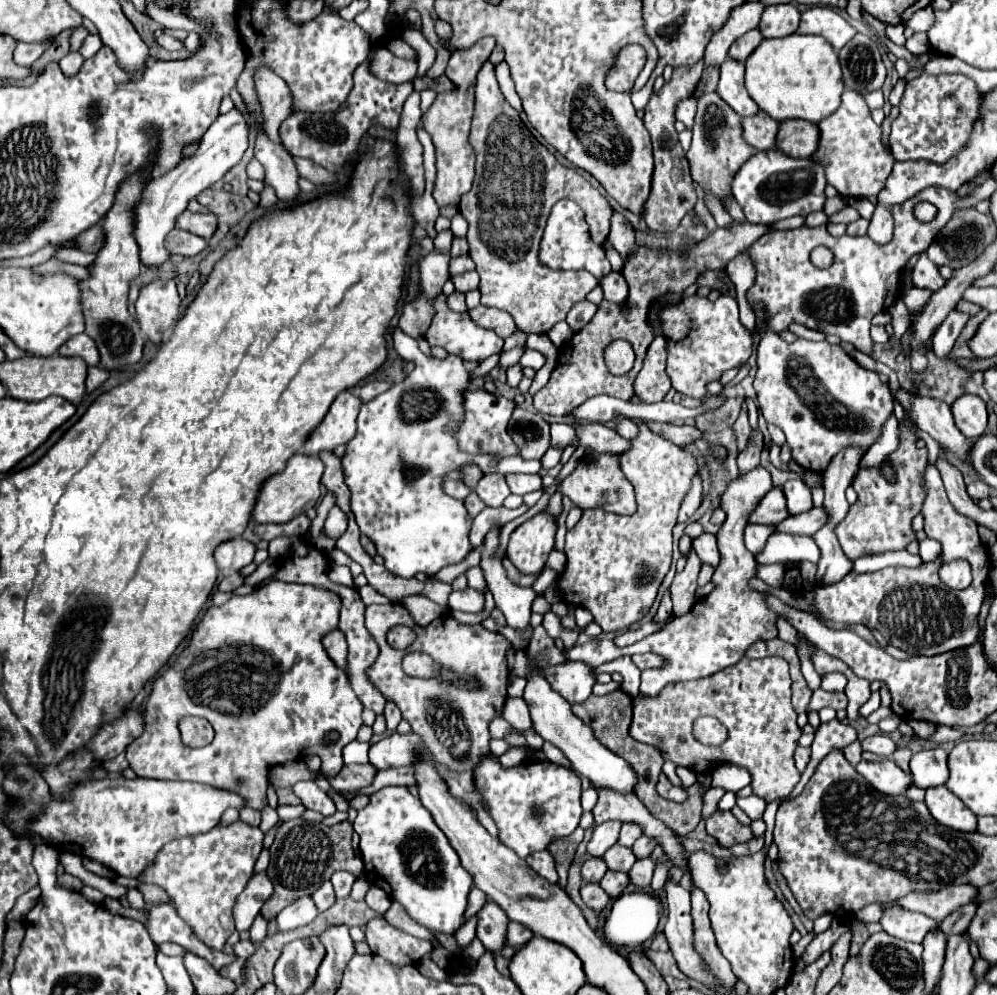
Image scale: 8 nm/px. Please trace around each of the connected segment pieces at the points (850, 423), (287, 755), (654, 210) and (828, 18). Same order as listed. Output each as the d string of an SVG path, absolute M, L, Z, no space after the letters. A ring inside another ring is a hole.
M761 330L761 342L757 348L757 374L753 386L757 390L757 404L761 414L769 424L775 424L783 430L793 460L805 470L815 472L823 472L831 458L845 446L869 448L877 440L883 422L893 412L889 386L879 378L879 374L875 370L861 368L851 356L843 352L841 346L833 346L825 340L797 340L787 344L779 338L779 334Z
M273 580L269 582L267 586L263 586L261 590L255 590L247 596L231 596L223 606L213 606L205 612L205 616L199 620L195 632L191 634L191 640L187 644L187 648L183 648L183 652L175 658L173 666L169 666L159 678L155 678L153 686L151 686L151 694L145 702L145 732L133 740L129 746L127 746L127 762L129 766L133 768L133 772L141 778L157 778L157 780L189 780L189 782L203 782L203 784L209 784L209 786L215 786L215 788L227 788L227 790L233 790L237 794L241 794L245 800L247 800L247 806L255 808L255 810L261 810L265 804L267 804L267 798L265 798L265 788L267 788L267 782L265 782L265 774L271 766L277 766L277 764L283 764L283 762L289 762L289 760L301 760L309 754L319 754L321 758L321 772L331 778L333 774L337 774L341 768L343 768L343 754L341 750L355 740L357 736L357 730L361 728L363 720L361 720L361 712L363 712L363 706L359 702L359 698L355 696L355 692L351 690L351 684L345 676L345 672L333 664L333 660L327 656L325 652L325 646L323 646L323 636L329 634L331 630L337 628L337 620L339 620L339 596L335 592L329 592L329 590L323 590L321 586L303 586L303 584L287 584L287 582L279 582L279 580ZM191 682L199 682L195 690L191 690ZM183 716L201 716L201 718L207 718L207 720L215 720L215 738L209 746L203 746L203 748L189 748L180 740L180 732L178 728L179 718ZM331 730L337 730L339 732L339 740L335 744L329 744L329 746L323 746L323 736L325 732L331 732Z
M703 60L695 62L695 66L679 66L679 70L673 70L673 76L669 82L663 84L663 88L659 92L653 92L649 98L649 104L645 106L645 118L643 124L647 128L647 132L651 134L651 142L653 142L653 158L655 158L655 170L653 170L653 180L651 180L651 194L645 202L643 208L643 218L647 222L647 226L655 232L671 232L679 226L681 218L691 212L695 208L697 202L697 194L691 186L691 174L689 174L689 162L685 158L685 152L677 140L677 132L675 132L675 106L679 100L689 98L695 88L697 82L701 78L703 72Z
M813 6L801 14L797 34L821 36L833 46L835 52L839 52L857 34L857 30L835 10Z

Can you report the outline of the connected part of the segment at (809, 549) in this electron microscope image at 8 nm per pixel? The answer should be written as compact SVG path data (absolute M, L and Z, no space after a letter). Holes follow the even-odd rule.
M775 532L761 554L755 556L759 564L777 564L783 562L785 570L791 570L791 562L809 560L817 563L820 551L811 536L793 536L785 532ZM791 560L791 562L785 562Z

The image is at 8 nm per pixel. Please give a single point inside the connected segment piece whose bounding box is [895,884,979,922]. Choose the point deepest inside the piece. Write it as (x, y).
(937, 905)

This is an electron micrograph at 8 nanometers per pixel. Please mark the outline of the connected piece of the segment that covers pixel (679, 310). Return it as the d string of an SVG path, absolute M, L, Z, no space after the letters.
M721 294L715 302L707 298L689 296L681 304L663 312L663 334L667 338L667 374L677 392L701 398L703 386L717 380L723 370L743 366L753 352L753 332L739 320L737 300Z

